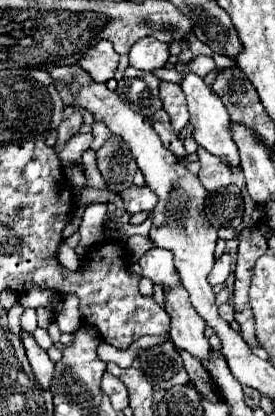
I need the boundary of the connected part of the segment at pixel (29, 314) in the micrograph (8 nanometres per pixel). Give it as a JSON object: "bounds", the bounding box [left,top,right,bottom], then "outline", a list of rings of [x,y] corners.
{"bounds":[21,308,37,332],"outline":[[[27,308],[21,316],[21,328],[25,332],[33,332],[37,328],[37,318],[35,318],[35,310],[33,308]]]}

